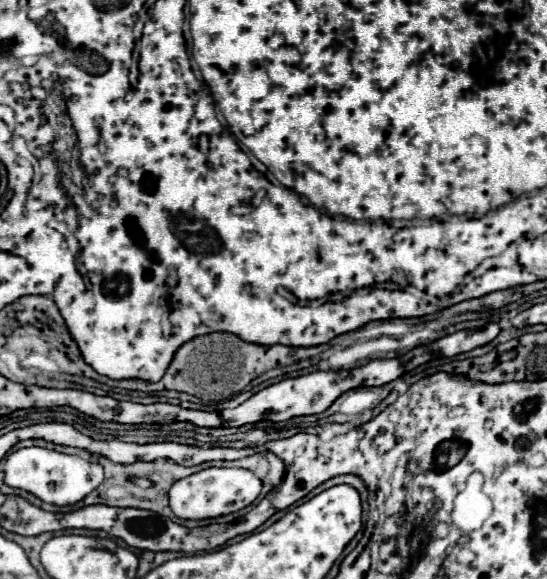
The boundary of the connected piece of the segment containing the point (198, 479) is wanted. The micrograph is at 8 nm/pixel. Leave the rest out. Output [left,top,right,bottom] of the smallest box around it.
[168,468,262,520]

